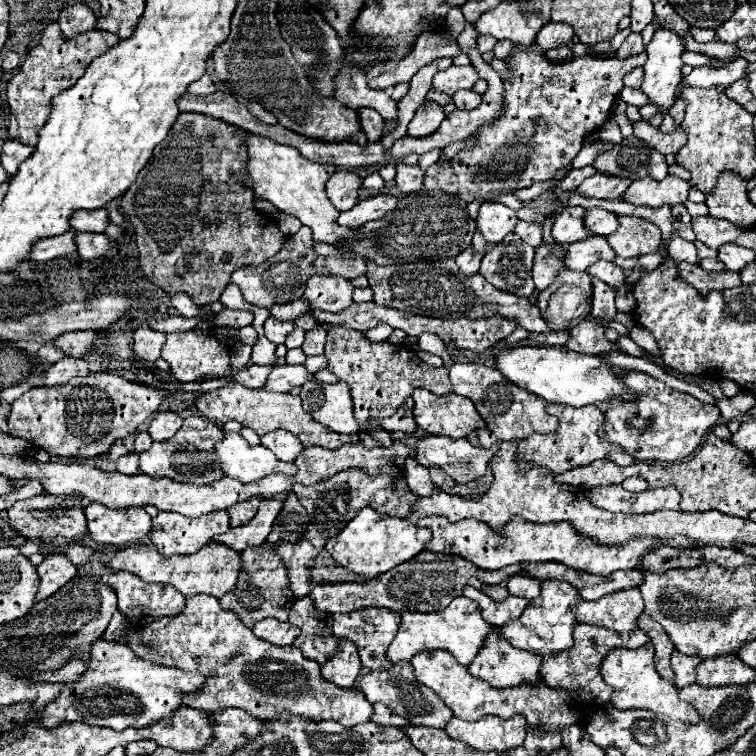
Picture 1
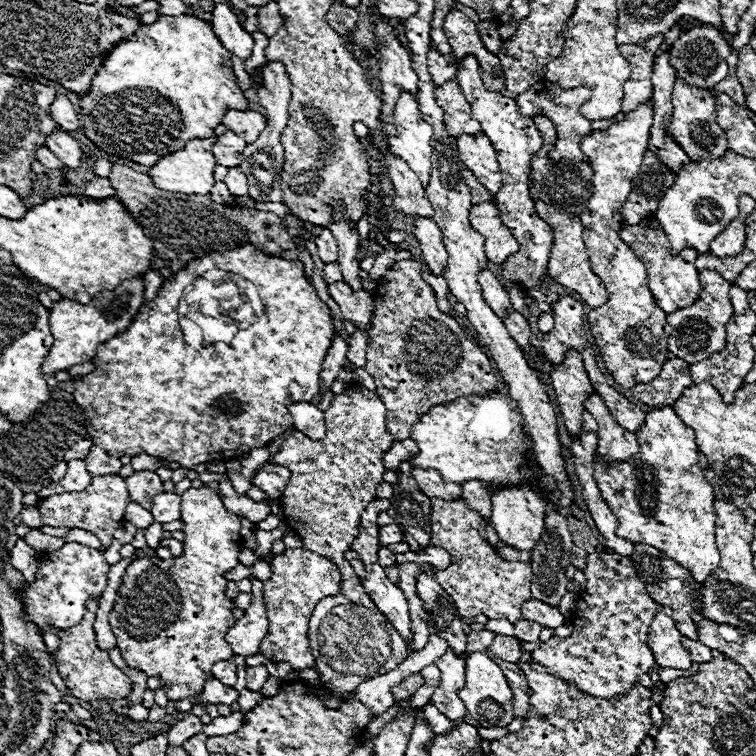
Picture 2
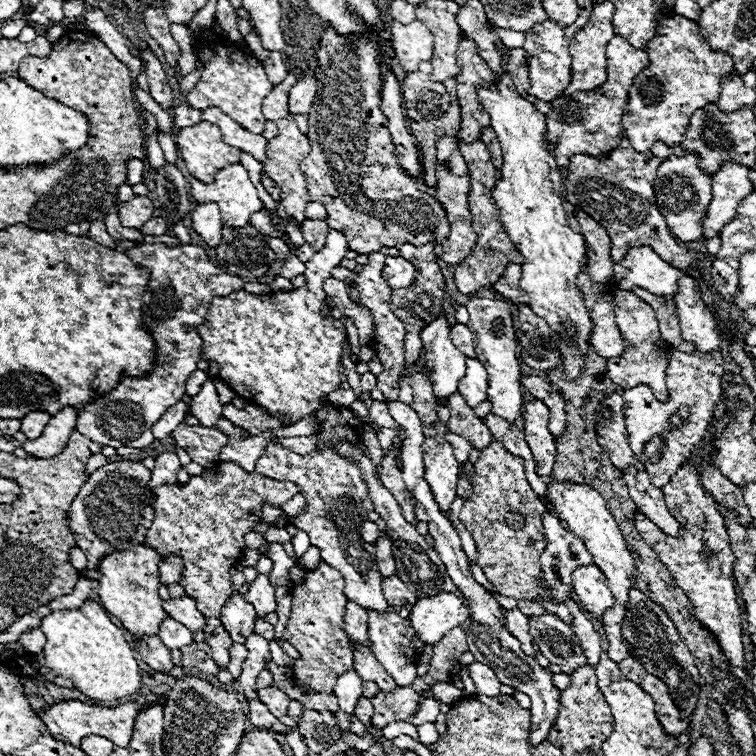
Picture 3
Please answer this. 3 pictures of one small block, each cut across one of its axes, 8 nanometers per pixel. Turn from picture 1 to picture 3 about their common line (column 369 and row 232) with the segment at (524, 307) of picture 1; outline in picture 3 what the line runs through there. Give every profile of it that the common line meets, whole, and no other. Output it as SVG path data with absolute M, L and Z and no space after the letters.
M256 212L256 214L252 214L250 226L254 226L256 230L260 230L262 234L270 234L270 236L280 236L280 234L282 234L282 232L278 232L278 230L272 226L270 216L268 216L266 212Z

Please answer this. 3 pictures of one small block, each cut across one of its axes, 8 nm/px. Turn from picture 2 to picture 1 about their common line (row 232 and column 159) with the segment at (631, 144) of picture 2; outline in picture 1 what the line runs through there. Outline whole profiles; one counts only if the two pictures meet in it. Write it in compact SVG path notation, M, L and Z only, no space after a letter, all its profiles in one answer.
M114 572L114 574L106 574L102 578L102 582L106 582L106 586L110 586L116 592L118 598L118 612L122 616L128 618L128 622L138 624L138 626L146 626L162 616L176 616L178 612L182 612L184 606L184 596L170 584L148 584L142 582L138 576L130 574L130 572Z

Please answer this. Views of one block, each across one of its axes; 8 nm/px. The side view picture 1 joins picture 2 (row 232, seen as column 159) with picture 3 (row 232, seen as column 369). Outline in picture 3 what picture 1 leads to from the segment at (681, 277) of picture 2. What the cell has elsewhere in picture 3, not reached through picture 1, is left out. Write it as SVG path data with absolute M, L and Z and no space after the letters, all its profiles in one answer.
M724 162L722 170L712 176L712 202L702 218L702 236L714 238L722 232L722 226L736 216L736 208L742 198L754 192L748 178L750 168L736 162Z

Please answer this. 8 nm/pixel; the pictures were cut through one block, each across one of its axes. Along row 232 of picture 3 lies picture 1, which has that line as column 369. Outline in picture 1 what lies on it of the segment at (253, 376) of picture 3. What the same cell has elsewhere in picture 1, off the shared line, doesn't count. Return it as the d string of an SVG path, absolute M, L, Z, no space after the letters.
M387 324L379 325L378 328L370 328L364 332L364 336L370 340L370 342L384 342L393 332L393 328Z

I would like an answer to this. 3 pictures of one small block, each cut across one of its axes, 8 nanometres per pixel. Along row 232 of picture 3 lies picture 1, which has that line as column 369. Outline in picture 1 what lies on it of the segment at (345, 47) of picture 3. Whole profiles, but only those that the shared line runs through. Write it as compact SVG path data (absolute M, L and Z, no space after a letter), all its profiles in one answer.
M330 328L326 338L326 358L328 370L338 376L338 380L346 382L352 390L354 400L354 416L360 424L360 440L366 448L384 446L390 448L392 438L382 430L380 422L386 416L392 416L396 408L416 390L426 388L432 394L446 396L452 392L452 384L448 380L448 370L428 366L410 350L406 344L390 344L390 342L368 342L362 332L350 328Z

